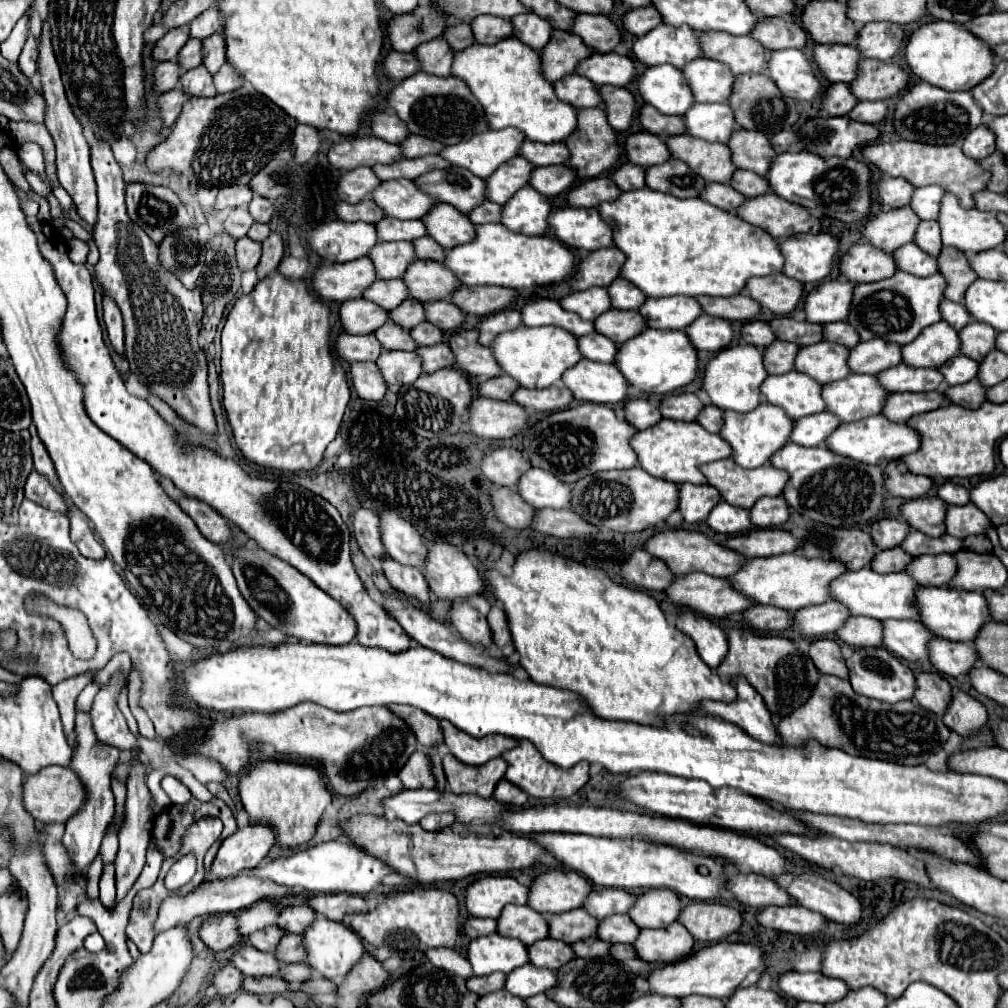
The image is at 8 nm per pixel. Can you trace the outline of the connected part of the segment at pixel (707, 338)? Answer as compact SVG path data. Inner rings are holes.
M709 314L699 316L685 332L693 340L695 348L707 350L707 352L721 352L733 340L731 322Z

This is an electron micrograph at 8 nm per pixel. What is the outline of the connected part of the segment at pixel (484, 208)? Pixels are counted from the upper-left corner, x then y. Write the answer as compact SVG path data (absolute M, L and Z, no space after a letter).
M485 200L481 206L477 206L473 212L469 212L467 216L471 218L473 224L487 224L487 222L499 222L501 220L501 210L503 206L501 204L495 204L495 202L489 202Z

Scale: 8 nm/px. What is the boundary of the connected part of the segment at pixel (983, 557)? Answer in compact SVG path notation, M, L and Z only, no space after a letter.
M959 550L957 576L949 582L949 588L959 590L999 590L1007 584L1007 568L993 554L975 554Z

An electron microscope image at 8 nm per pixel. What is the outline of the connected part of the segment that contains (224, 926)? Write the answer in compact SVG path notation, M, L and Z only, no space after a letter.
M215 914L205 920L199 930L201 940L215 952L229 950L241 946L243 934L239 930L239 922L235 914Z

